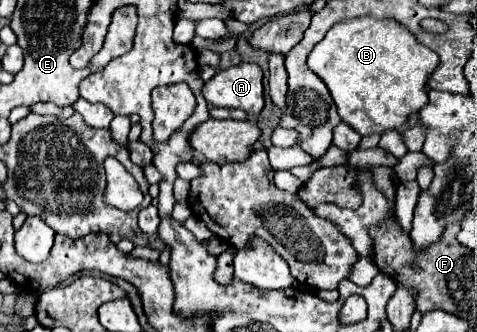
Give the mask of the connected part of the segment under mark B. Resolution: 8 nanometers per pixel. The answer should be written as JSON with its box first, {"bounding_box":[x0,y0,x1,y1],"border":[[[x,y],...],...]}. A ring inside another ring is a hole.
{"bounding_box":[307,18,439,136],"border":[[[355,18],[335,24],[311,50],[307,66],[327,84],[341,120],[361,136],[401,128],[427,102],[427,82],[439,56],[393,20]]]}

